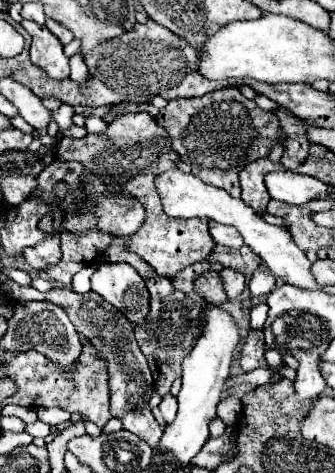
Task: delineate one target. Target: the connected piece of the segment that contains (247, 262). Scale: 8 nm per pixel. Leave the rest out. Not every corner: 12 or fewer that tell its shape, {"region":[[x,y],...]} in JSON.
{"region":[[216,245],[210,259],[252,275],[262,259],[250,247]]}

